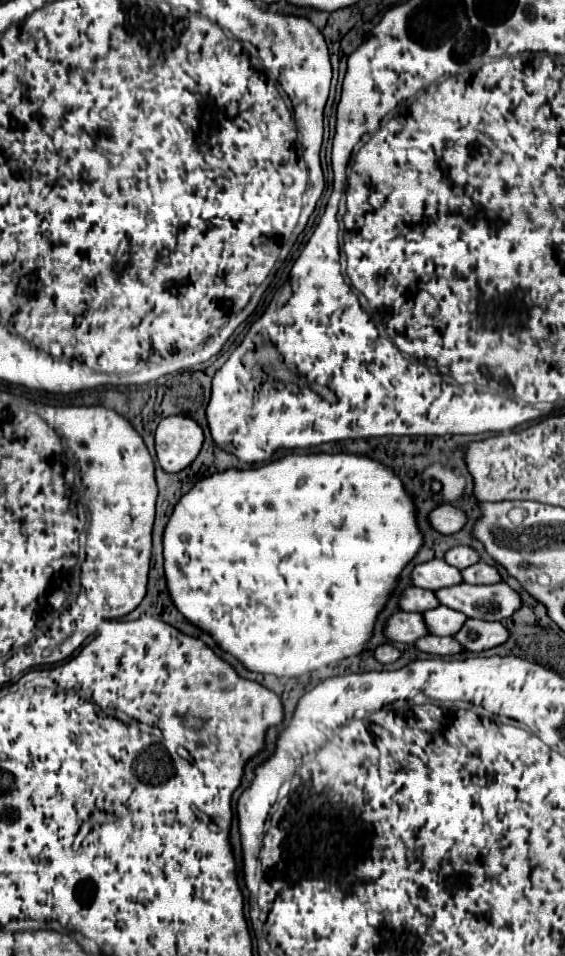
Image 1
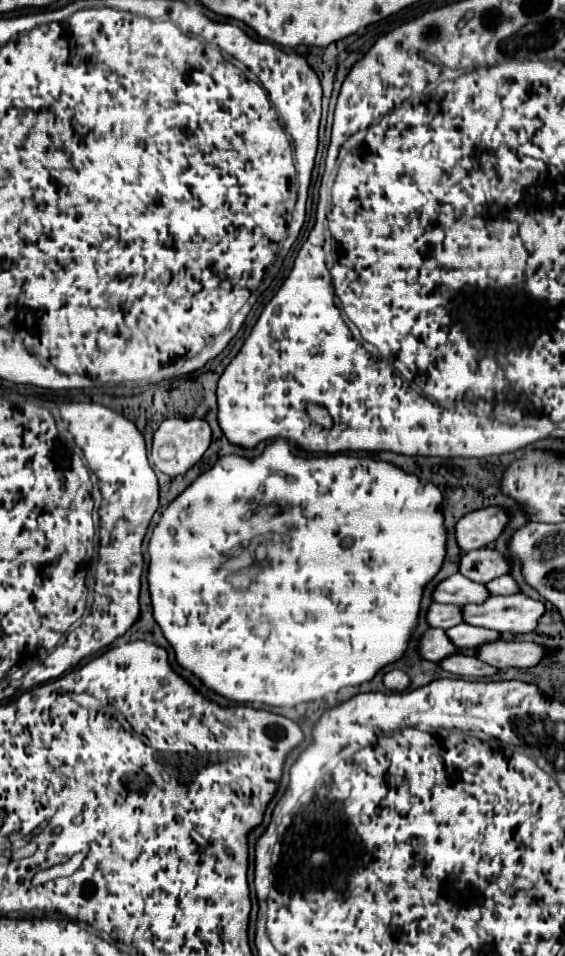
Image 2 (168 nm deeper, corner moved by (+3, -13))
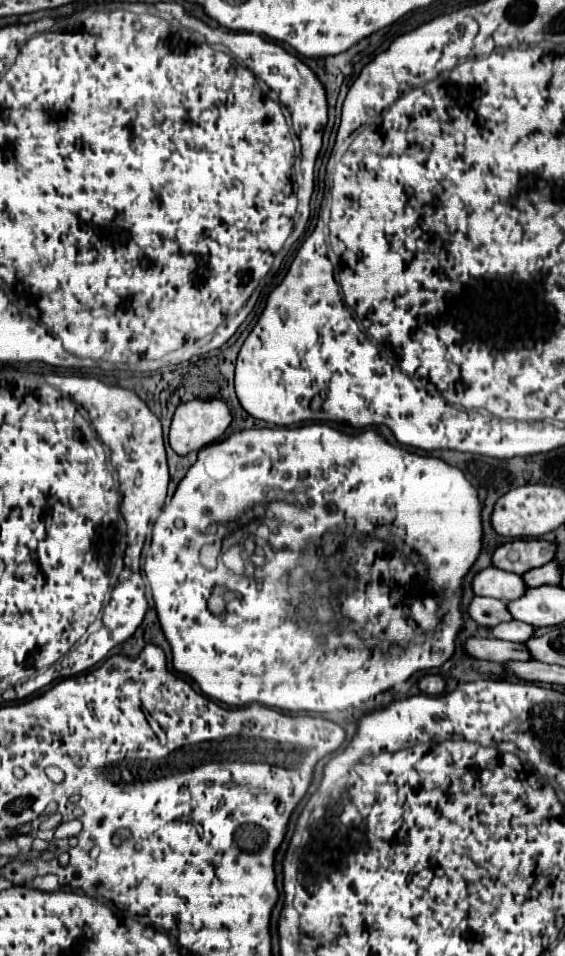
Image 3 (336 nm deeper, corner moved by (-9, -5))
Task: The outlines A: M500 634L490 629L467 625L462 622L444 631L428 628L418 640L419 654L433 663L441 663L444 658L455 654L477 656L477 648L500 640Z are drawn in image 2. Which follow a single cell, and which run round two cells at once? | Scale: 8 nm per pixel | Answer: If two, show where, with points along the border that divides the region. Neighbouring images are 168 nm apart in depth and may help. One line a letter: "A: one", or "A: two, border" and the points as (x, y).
A: two, border (445, 631), (445, 634), (459, 647), (476, 648)

